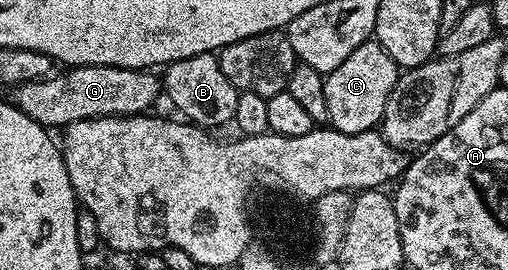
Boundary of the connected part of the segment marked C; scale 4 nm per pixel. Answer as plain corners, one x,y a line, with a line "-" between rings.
375,39
358,46
358,50
354,50
354,54
350,54
350,58
338,66
338,70
324,77
328,124
342,134
373,131
383,121
390,90
394,90
400,74
401,69
397,68
394,58
390,58
390,54
386,54
386,50
382,50

